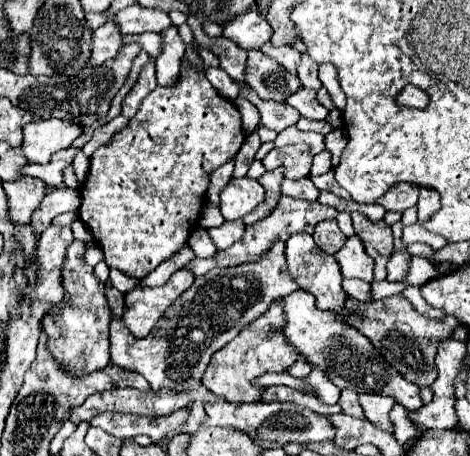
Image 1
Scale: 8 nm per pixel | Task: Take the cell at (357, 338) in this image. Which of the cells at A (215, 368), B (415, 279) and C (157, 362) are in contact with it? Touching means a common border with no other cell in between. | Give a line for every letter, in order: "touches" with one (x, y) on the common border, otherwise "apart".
A: touches (283, 329)
B: apart
C: touches (290, 293)

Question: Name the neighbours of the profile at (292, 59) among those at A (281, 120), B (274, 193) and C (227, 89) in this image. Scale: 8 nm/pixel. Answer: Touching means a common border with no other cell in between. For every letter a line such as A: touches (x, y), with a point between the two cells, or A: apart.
A: apart
B: apart
C: apart

